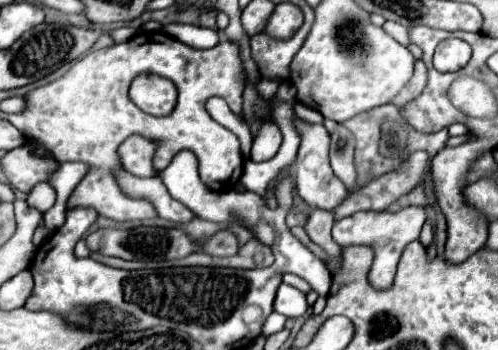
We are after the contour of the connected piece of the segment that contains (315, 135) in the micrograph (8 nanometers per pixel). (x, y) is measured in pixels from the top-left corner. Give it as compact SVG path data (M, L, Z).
M294 116L292 122L294 122L296 132L302 138L298 158L296 158L294 166L292 166L292 174L296 176L298 194L312 208L334 210L348 196L348 190L344 188L344 184L336 178L336 174L330 168L330 160L328 160L328 132L326 132L326 128L322 124L304 124L298 116Z

